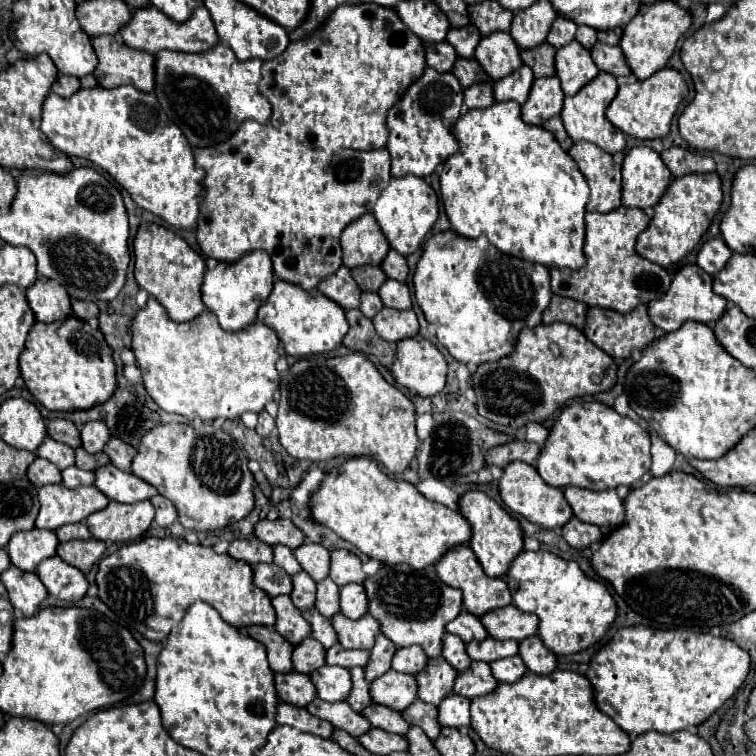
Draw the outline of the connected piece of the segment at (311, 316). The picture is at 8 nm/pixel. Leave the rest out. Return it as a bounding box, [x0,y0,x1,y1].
[258,281,350,357]

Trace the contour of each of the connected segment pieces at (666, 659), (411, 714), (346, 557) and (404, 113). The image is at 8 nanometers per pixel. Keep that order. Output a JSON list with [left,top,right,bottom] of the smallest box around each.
[[586,625,750,735],[402,701,440,741],[330,549,366,585],[386,69,464,177]]

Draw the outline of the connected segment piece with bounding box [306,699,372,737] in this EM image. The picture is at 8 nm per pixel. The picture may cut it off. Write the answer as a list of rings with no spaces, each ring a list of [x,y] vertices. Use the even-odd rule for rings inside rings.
[[[314,699],[306,709],[312,715],[334,723],[336,729],[344,729],[354,737],[360,737],[360,735],[364,735],[366,731],[372,729],[370,721],[366,717],[362,717],[362,713],[348,707],[346,701],[342,701],[342,703],[326,703],[322,699]]]

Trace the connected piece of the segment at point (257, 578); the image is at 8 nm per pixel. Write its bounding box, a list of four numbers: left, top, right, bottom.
[252,563,292,597]

